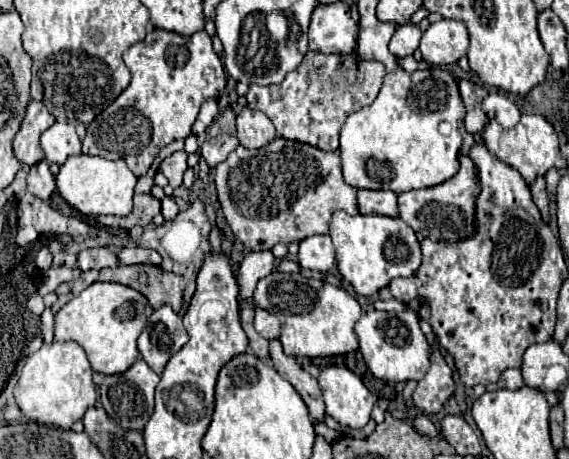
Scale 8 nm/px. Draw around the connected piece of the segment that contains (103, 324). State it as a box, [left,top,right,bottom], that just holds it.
[55,282,153,374]

